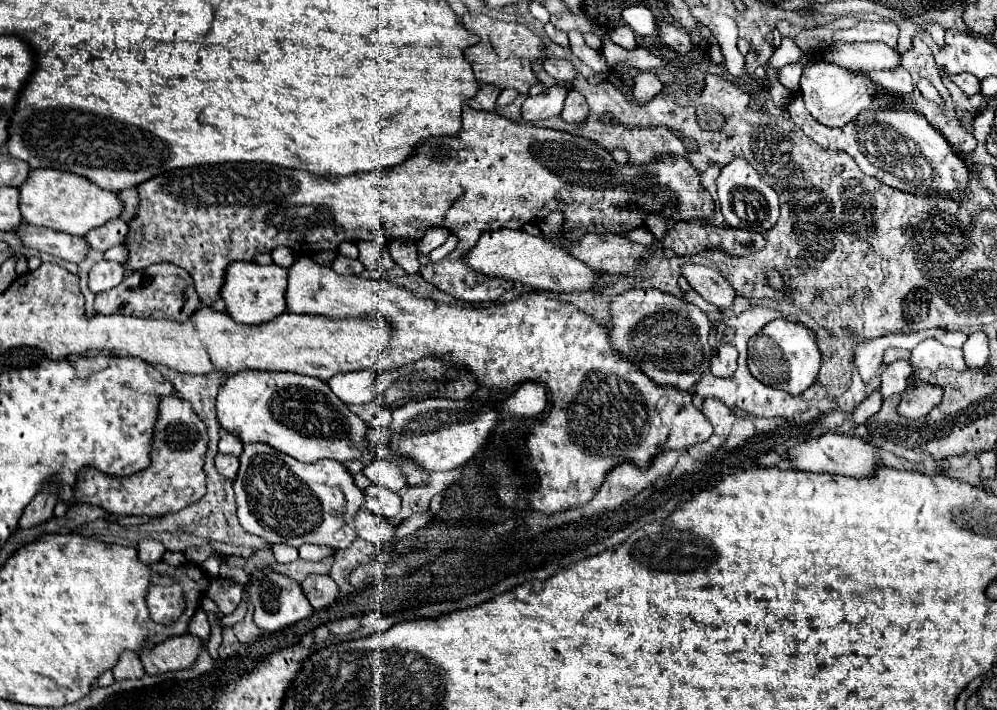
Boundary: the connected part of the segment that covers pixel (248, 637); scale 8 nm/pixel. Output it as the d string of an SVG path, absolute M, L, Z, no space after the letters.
M249 608L245 615L245 619L233 627L237 639L239 639L244 646L255 643L255 641L263 635L263 631L253 623L253 611L253 608Z

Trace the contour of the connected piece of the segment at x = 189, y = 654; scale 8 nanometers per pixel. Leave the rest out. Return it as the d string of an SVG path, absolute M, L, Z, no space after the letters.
M187 633L149 647L149 651L145 651L141 661L145 665L145 671L151 675L181 671L181 669L189 669L197 661L203 647L205 641L201 637Z

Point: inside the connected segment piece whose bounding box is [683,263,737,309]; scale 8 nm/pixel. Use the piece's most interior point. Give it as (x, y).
(712, 286)

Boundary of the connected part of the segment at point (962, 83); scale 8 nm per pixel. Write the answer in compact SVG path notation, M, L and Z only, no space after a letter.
M961 73L961 75L949 75L967 95L975 95L975 93L979 93L981 91L981 83L979 83L979 79L977 77L973 77L973 75L969 75L969 73Z

